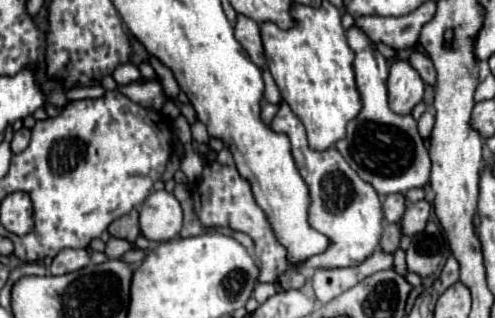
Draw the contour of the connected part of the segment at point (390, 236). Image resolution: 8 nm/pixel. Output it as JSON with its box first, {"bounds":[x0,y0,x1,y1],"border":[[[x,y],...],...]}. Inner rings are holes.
{"bounds":[380,223,402,253],"border":[[[386,223],[386,225],[384,225],[384,231],[382,231],[382,239],[380,239],[380,249],[382,249],[384,253],[394,253],[394,251],[398,249],[400,237],[402,237],[400,227]]]}

